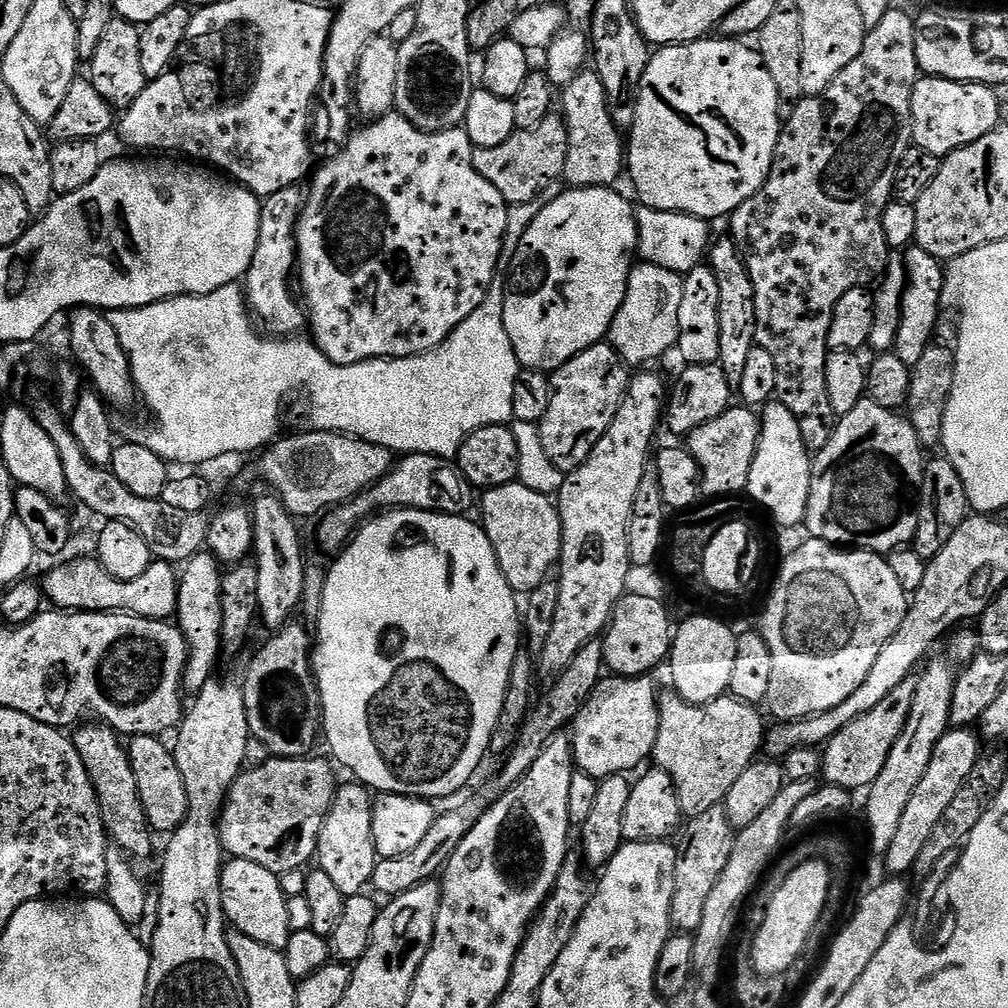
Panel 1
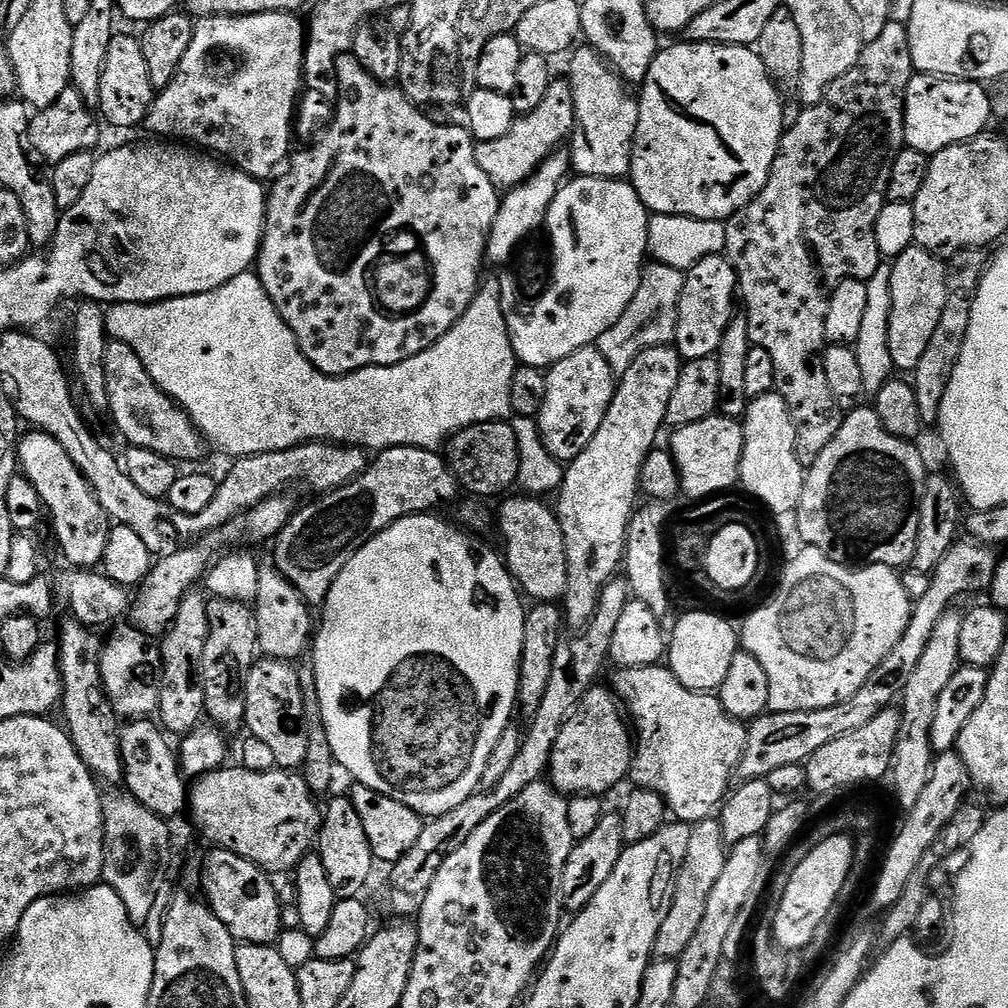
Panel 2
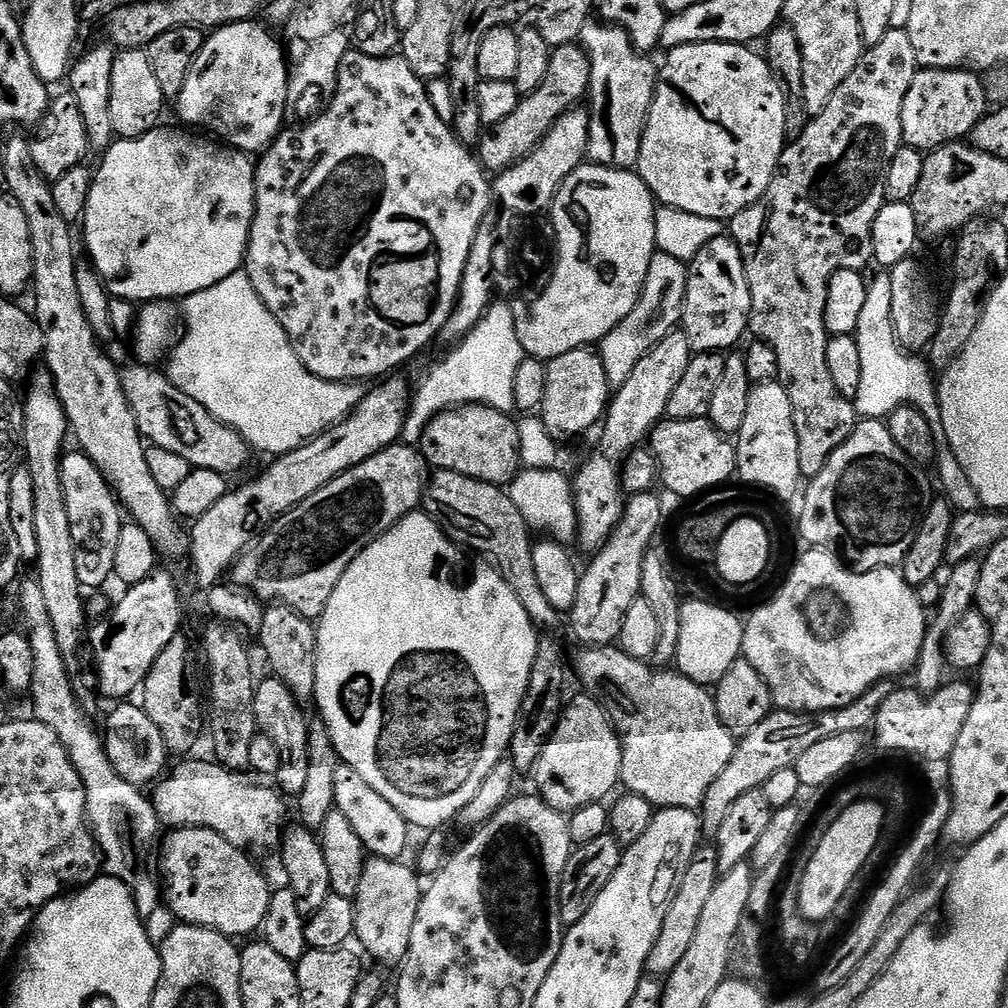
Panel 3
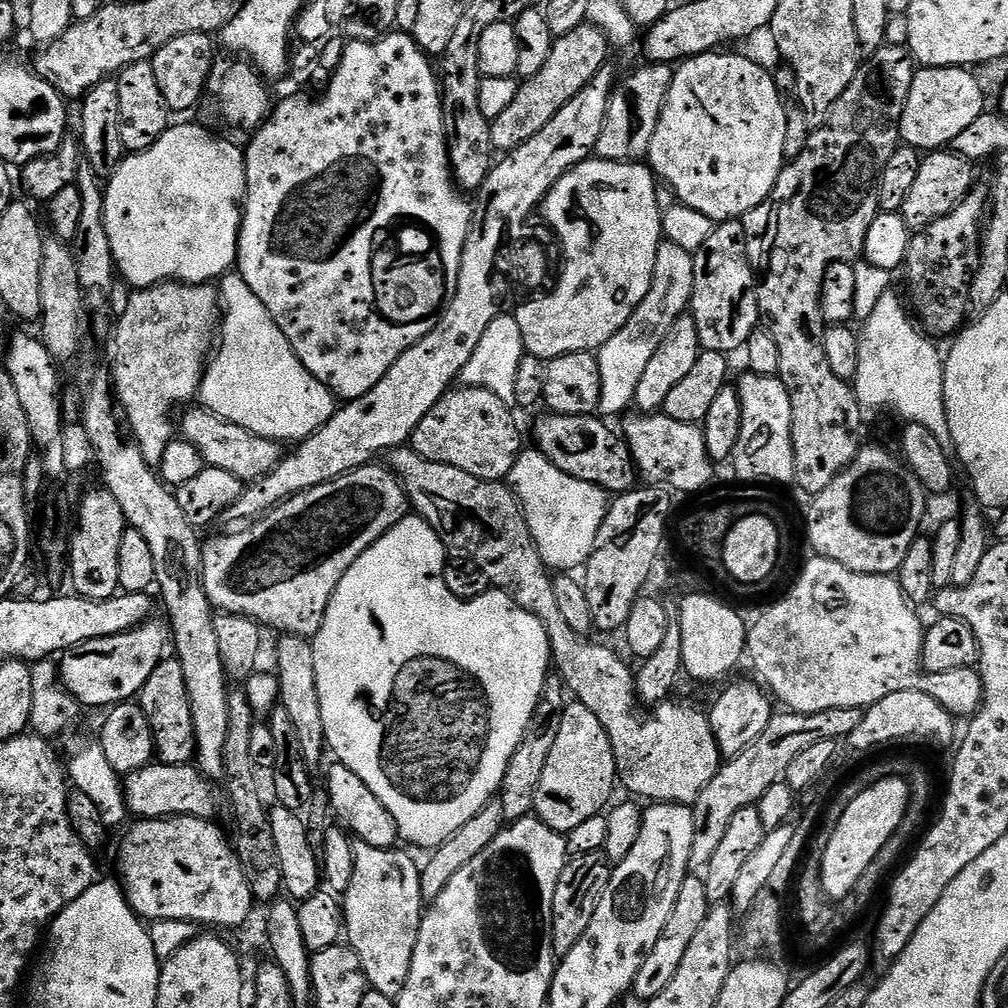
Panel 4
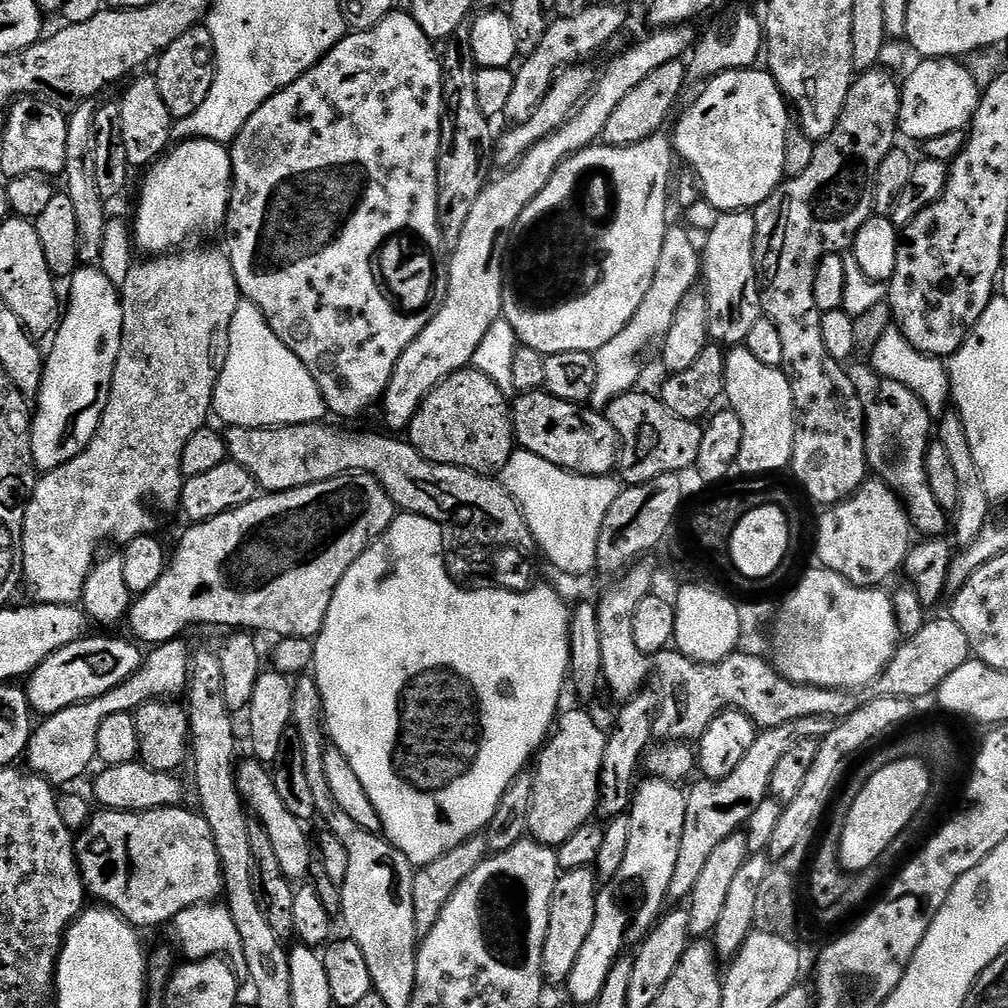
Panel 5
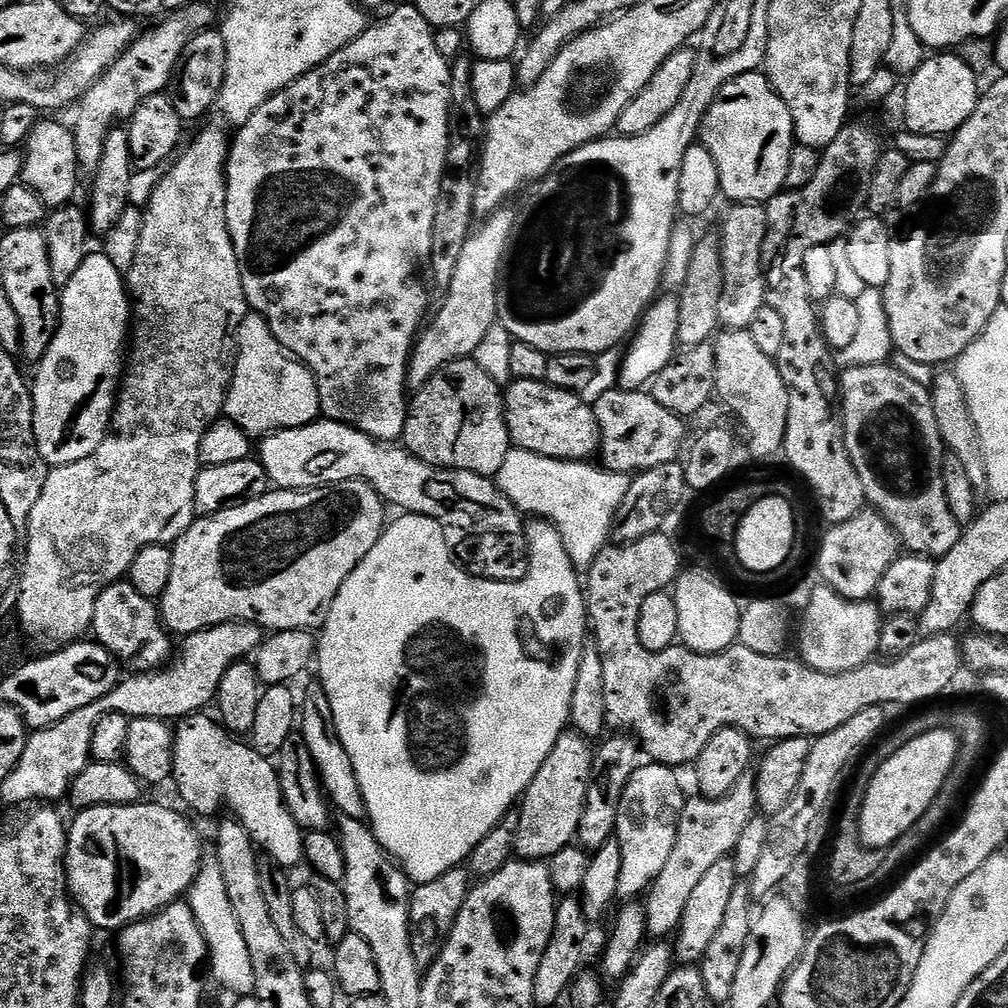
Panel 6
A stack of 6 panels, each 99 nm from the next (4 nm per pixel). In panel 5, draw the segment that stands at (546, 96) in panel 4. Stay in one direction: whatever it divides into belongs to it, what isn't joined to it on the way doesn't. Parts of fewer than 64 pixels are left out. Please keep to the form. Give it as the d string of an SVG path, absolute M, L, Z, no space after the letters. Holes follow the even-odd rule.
M594 2L582 14L575 18L562 18L556 16L551 21L538 44L538 50L534 54L523 57L515 69L514 87L510 98L506 101L506 110L502 114L503 119L508 119L509 125L524 124L542 106L542 98L550 90L550 86L556 81L557 75L566 68L581 62L591 61L591 56L599 48L604 48L620 31L628 24L628 12L620 4L600 4Z

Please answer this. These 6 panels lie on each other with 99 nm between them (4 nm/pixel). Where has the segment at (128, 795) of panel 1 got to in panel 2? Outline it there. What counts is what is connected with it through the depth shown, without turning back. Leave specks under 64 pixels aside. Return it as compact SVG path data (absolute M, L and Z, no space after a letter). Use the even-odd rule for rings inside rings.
M75 618L60 628L58 651L60 653L60 677L62 678L63 727L74 742L82 762L105 785L116 786L124 779L124 763L120 757L121 717L117 716L114 706L104 693L104 679L100 673L100 650L102 640L91 628L85 628Z

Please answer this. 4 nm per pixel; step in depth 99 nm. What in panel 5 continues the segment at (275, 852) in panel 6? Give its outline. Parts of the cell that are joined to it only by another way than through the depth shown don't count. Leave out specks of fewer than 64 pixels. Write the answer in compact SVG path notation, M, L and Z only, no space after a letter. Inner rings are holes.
M259 762L251 763L239 765L240 794L244 798L245 805L254 813L255 819L259 820L261 826L270 834L270 843L274 845L274 851L278 853L278 863L282 866L282 874L286 874L286 878L293 882L303 881L310 870L312 848L308 840L308 832L304 829L307 828L305 821L294 818L294 814L286 810L286 805L282 803L282 798L278 795L278 790L272 781L271 771Z

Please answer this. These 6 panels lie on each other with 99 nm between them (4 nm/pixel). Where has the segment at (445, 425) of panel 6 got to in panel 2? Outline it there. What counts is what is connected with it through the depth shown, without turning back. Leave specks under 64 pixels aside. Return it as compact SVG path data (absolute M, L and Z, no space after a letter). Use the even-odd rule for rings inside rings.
M488 420L485 424L467 425L447 441L447 448L448 467L455 474L459 487L463 491L465 488L466 491L473 492L473 497L503 497L509 490L517 487L518 462L522 458L518 454L518 438L511 423L504 420Z

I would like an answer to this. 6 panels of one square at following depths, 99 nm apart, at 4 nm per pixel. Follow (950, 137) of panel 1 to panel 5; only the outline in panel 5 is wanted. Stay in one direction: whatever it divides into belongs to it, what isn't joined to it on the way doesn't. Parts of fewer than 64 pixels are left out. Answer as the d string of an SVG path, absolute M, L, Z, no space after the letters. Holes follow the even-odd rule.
M924 58L919 63L920 65L909 74L908 81L903 81L900 90L899 135L923 142L930 138L938 138L938 134L950 134L950 130L967 129L978 110L982 95L982 90L974 82L974 78L970 78L963 63L956 58Z

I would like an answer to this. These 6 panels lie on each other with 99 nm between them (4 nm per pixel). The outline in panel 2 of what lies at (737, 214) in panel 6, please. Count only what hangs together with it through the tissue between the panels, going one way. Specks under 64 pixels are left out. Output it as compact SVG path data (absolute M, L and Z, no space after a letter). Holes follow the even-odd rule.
M712 255L702 258L689 268L684 277L682 298L678 302L676 338L674 346L680 352L681 361L687 362L715 356L722 346L722 334L730 326L738 312L738 281L736 268L727 255Z

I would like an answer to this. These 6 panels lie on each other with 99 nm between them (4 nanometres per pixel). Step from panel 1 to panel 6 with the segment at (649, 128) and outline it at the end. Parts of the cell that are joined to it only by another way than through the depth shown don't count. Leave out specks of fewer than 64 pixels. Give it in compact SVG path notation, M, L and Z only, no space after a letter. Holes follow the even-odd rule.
M763 71L747 72L723 83L700 124L699 143L714 158L723 199L737 204L767 202L785 187L796 135L790 110Z

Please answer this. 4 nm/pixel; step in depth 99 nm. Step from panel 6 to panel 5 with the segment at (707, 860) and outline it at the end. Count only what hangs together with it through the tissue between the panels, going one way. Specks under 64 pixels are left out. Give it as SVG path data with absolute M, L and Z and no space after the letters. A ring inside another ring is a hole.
M815 716L763 729L757 735L754 746L750 746L749 752L742 758L742 763L728 777L721 780L700 778L692 789L687 789L686 826L682 826L682 846L678 846L678 863L674 866L674 878L670 882L669 901L687 901L712 851L723 840L730 838L730 834L741 831L747 825L750 814L754 814L754 810L769 799L770 774L774 774L779 760L790 754L798 742L823 740L826 734L830 734L833 723L833 717Z

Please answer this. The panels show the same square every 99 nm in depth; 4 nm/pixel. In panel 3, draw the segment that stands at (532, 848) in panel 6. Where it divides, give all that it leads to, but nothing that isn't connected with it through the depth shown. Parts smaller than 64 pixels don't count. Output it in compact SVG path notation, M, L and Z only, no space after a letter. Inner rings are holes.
M579 695L563 705L560 721L534 769L535 791L540 799L565 814L582 810L582 806L607 801L620 784L622 750L616 729L604 707L593 696Z

